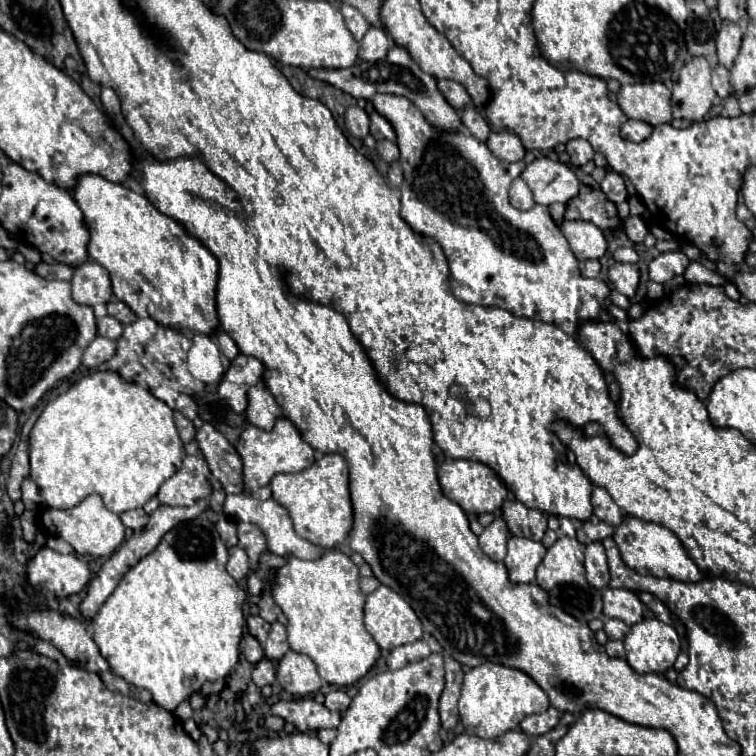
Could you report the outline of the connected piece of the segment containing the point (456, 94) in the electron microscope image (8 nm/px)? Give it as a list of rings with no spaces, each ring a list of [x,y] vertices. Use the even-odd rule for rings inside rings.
[[[440,79],[438,89],[454,109],[464,109],[470,103],[470,95],[466,93],[466,89],[452,79]]]

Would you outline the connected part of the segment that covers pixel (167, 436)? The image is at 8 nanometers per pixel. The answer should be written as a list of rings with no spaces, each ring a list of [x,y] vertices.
[[[98,371],[98,373],[92,373],[84,379],[80,379],[76,385],[72,385],[66,393],[58,395],[54,401],[50,401],[42,415],[38,417],[38,421],[34,423],[32,427],[32,433],[30,433],[30,479],[38,485],[40,489],[40,495],[44,497],[46,505],[48,507],[54,507],[54,509],[70,509],[74,505],[78,505],[80,501],[84,501],[88,495],[92,493],[98,493],[104,501],[104,505],[112,511],[112,513],[124,513],[124,511],[130,511],[130,509],[136,509],[136,507],[144,507],[144,503],[148,499],[152,499],[156,493],[158,493],[158,487],[170,479],[170,475],[174,475],[174,471],[178,471],[182,463],[182,441],[178,437],[178,431],[174,427],[174,419],[172,419],[172,409],[158,401],[146,387],[140,387],[138,383],[126,383],[122,381],[116,373],[112,371]]]

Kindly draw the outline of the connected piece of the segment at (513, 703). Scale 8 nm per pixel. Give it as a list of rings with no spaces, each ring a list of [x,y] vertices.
[[[484,663],[470,669],[463,678],[462,695],[460,695],[460,719],[466,731],[482,737],[496,739],[504,735],[508,729],[520,725],[520,721],[528,715],[542,713],[550,707],[548,695],[542,687],[524,671],[512,669],[498,663]]]

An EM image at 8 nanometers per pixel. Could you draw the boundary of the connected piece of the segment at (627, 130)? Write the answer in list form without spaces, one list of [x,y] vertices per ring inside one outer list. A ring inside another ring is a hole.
[[[628,119],[628,121],[620,127],[622,139],[634,141],[634,143],[644,141],[650,133],[652,133],[652,127],[650,127],[648,123],[644,123],[644,121],[634,121],[634,119]]]

